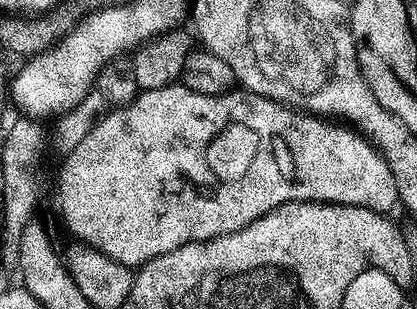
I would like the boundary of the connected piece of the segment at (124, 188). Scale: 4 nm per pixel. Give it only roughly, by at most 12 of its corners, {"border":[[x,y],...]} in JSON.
{"border":[[140,91],[63,156],[83,246],[139,269],[281,203],[398,203],[351,126]]}

